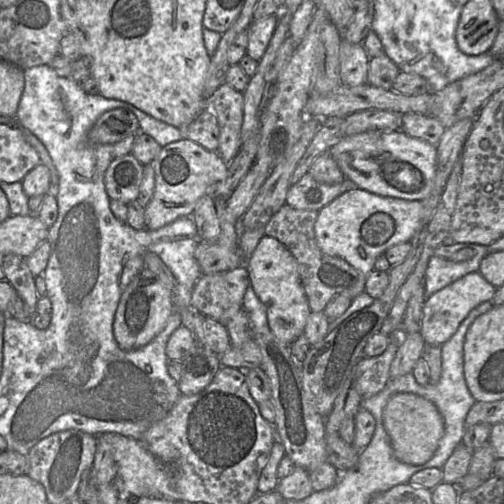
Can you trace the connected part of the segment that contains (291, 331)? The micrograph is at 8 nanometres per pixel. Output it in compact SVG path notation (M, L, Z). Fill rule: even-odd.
M263 236L247 261L247 270L251 287L267 308L270 331L279 340L291 344L302 335L311 313L294 256L277 239Z

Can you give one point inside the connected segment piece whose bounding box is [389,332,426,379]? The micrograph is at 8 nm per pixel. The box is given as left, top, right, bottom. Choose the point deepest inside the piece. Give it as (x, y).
(411, 349)

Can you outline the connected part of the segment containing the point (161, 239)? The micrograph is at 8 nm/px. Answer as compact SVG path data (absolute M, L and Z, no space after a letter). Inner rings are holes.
M193 216L178 218L157 230L144 228L141 233L147 234L142 235L142 237L145 237L145 241L141 242L142 247L146 247L145 254L147 252L153 252L158 255L163 263L170 269L178 283L178 293L182 298L182 301L178 303L178 308L179 306L190 306L191 308L192 290L202 275L199 264L195 258L195 250L199 244L199 237Z

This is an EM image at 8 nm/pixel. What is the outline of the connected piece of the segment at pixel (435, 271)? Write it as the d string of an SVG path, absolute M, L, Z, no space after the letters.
M466 243L466 247L473 249L475 255L464 261L453 262L438 256L430 258L425 273L425 300L464 275L479 270L481 260L487 255L487 246L475 244L470 247L470 243Z

